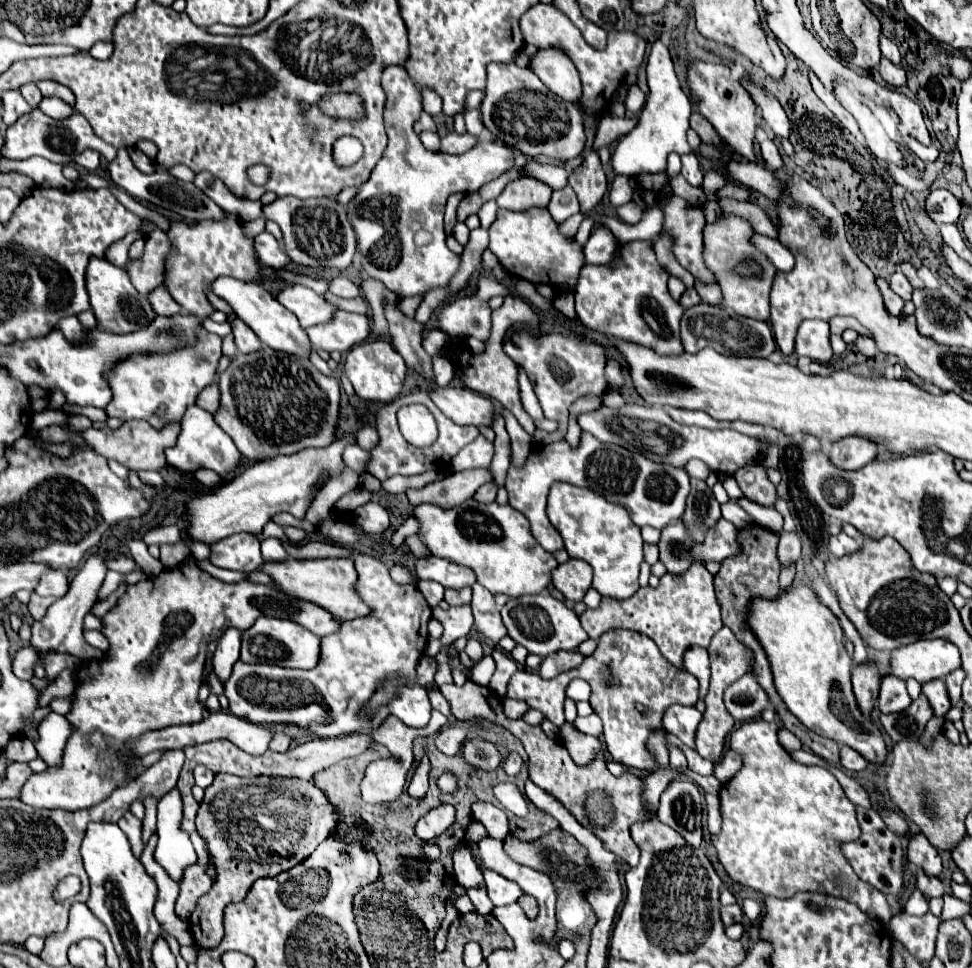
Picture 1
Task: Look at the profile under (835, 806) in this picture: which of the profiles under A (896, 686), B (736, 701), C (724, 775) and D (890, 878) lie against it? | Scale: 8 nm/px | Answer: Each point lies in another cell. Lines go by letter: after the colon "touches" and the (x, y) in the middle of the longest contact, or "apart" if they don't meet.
A: apart
B: touches (751, 719)
C: touches (741, 765)
D: touches (849, 862)

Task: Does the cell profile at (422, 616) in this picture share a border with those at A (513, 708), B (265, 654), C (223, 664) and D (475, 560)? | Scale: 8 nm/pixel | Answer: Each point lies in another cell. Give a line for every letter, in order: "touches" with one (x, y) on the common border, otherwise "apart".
A: apart
B: touches (300, 668)
C: touches (231, 671)
D: apart

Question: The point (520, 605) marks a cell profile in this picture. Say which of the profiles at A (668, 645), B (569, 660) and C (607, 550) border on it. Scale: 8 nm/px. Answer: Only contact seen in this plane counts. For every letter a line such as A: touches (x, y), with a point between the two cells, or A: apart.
A: touches (582, 626)
B: touches (558, 650)
C: apart

